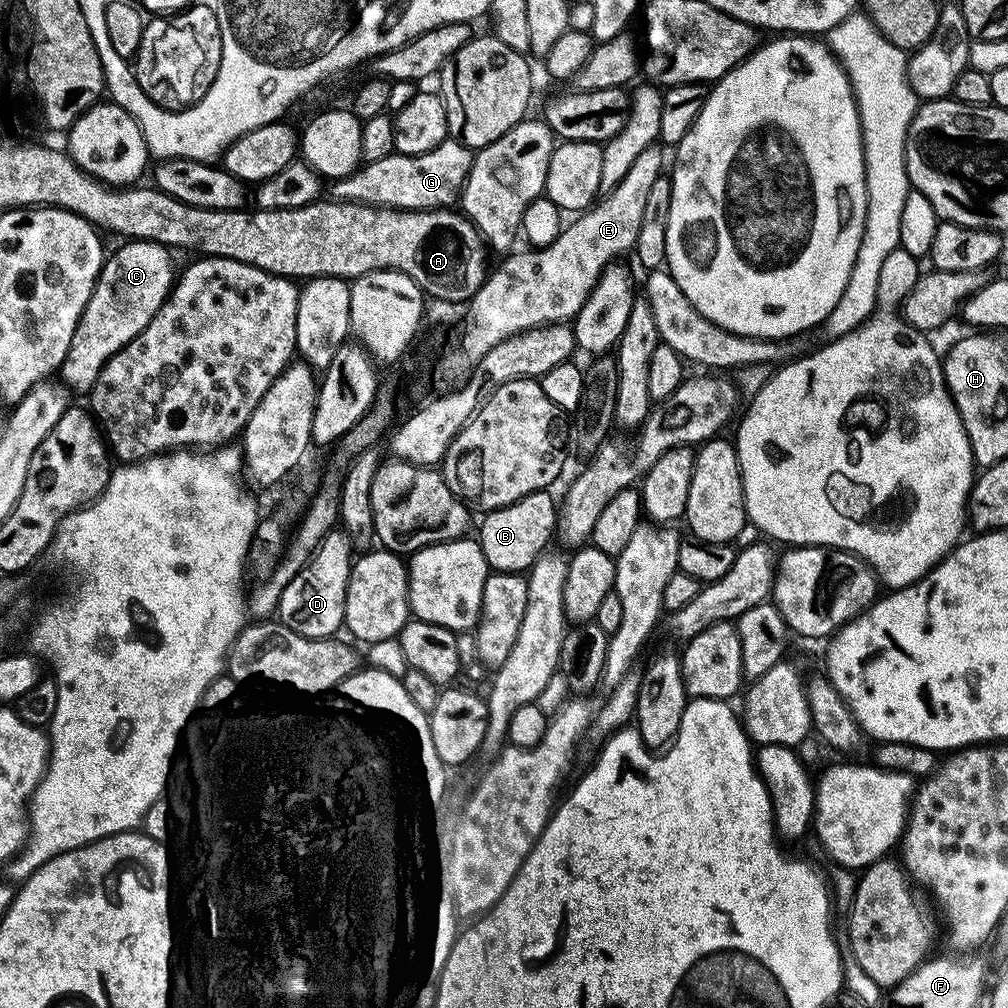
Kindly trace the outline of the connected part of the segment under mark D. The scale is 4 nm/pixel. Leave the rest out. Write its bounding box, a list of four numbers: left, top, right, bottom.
[278,530,354,640]

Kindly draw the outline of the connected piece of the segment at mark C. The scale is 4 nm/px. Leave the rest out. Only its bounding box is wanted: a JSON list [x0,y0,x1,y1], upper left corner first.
[62,240,174,393]

